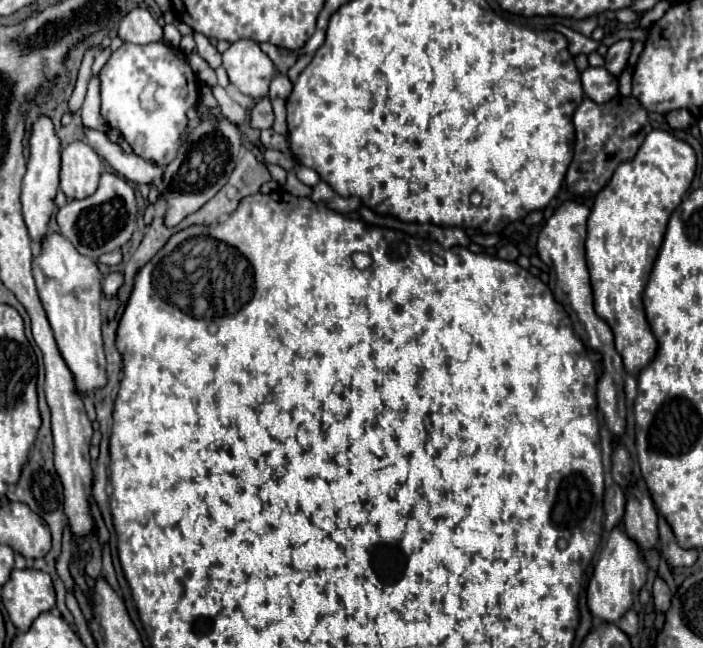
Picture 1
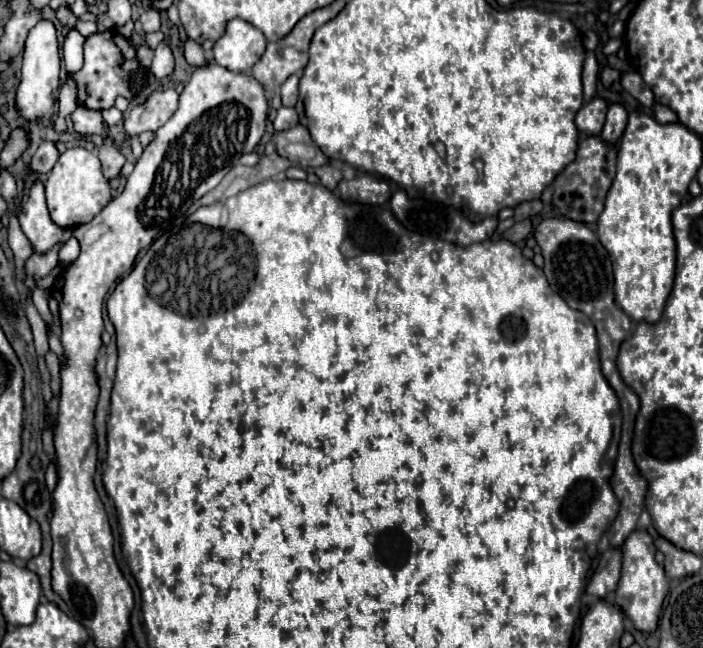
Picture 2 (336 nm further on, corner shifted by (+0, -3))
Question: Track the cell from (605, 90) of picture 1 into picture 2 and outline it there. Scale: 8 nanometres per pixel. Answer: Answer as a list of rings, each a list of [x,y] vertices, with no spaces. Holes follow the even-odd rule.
[[[594,97],[588,101],[576,115],[576,125],[584,135],[600,135],[602,125],[606,121],[606,101],[602,97]]]

